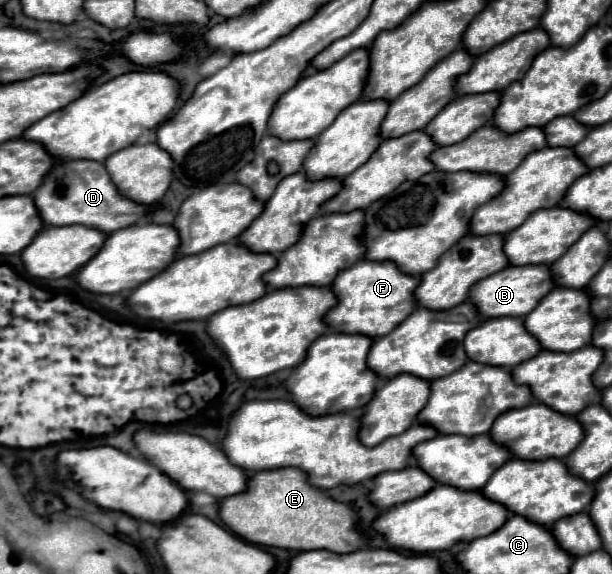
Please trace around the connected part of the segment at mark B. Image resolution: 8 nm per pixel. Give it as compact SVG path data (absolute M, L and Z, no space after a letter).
M510 265L478 281L478 285L470 289L470 301L478 307L484 319L526 317L526 313L530 313L530 309L534 309L534 305L538 305L538 301L542 301L542 297L546 297L546 293L550 293L550 289L554 287L556 287L556 281L550 271L550 265L524 265L524 267Z

